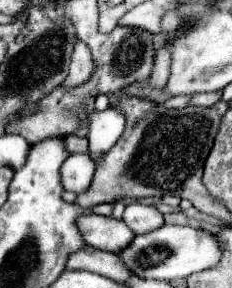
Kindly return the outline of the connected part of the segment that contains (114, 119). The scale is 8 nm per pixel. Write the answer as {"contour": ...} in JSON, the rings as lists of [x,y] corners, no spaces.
{"contour":[[[113,107],[102,112],[87,112],[87,138],[89,138],[90,157],[94,162],[119,140],[125,120],[123,114]]]}

